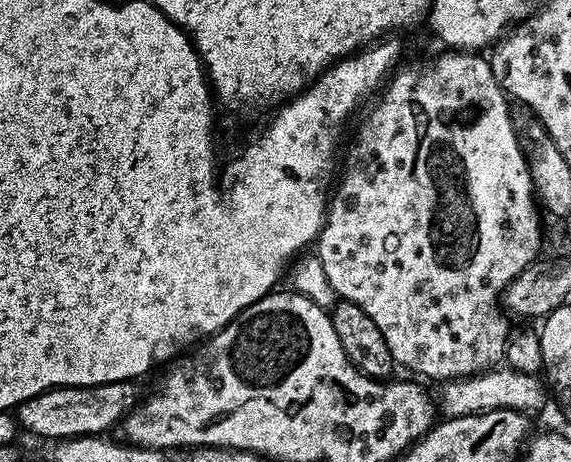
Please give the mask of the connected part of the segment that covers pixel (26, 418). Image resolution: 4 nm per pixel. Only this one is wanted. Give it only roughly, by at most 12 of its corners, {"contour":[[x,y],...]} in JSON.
{"contour":[[133,381],[54,386],[16,407],[38,438],[102,436],[135,405]]}

